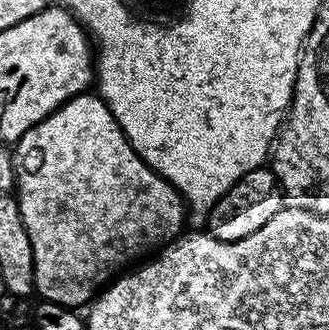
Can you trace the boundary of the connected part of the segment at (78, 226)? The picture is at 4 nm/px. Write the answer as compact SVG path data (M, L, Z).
M88 96L72 102L61 113L42 122L21 142L22 161L31 162L35 173L31 178L31 199L25 202L25 209L39 257L39 289L44 295L55 298L51 300L56 303L72 308L85 301L95 286L102 287L108 279L118 275L126 258L134 259L138 250L154 251L177 230L175 199L167 187L147 171L110 105L97 99Z

